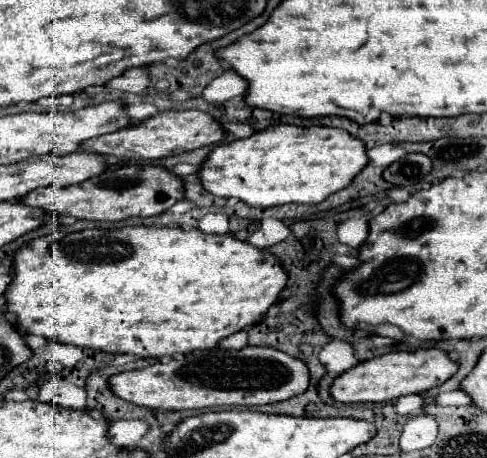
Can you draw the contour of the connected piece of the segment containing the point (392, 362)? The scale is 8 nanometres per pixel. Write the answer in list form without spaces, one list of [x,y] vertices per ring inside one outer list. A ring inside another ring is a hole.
[[[420,348],[414,352],[390,352],[340,374],[332,384],[332,396],[344,404],[366,404],[366,402],[388,402],[406,394],[422,394],[450,380],[458,370],[458,362],[450,360],[448,352],[440,348]]]

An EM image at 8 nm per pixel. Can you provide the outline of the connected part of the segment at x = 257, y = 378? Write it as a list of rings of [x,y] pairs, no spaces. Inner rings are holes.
[[[246,346],[242,350],[200,350],[184,356],[174,356],[170,362],[156,362],[142,370],[122,372],[110,378],[112,392],[128,402],[138,406],[146,406],[152,410],[200,410],[200,408],[216,408],[216,406],[260,406],[274,404],[298,394],[304,394],[310,386],[310,372],[304,362],[266,346]]]

